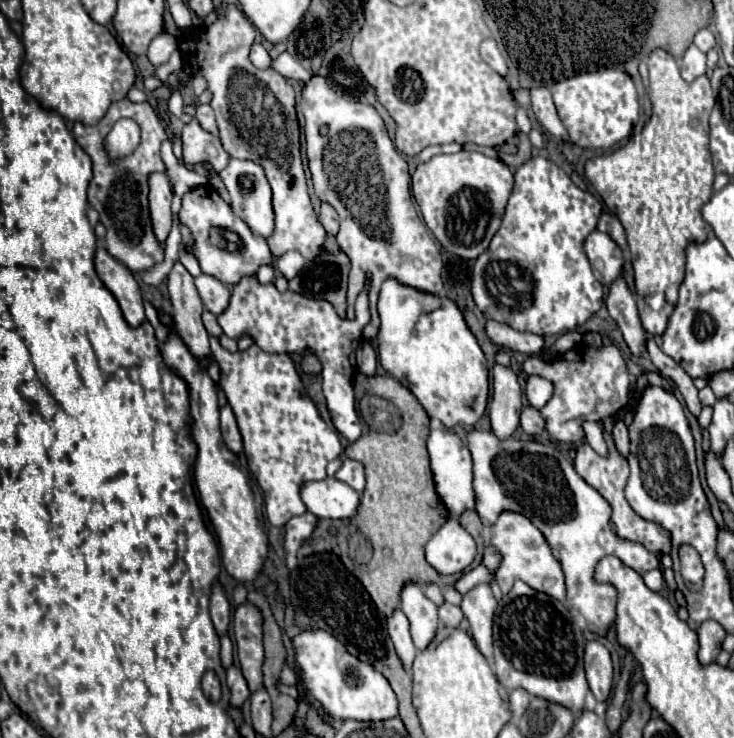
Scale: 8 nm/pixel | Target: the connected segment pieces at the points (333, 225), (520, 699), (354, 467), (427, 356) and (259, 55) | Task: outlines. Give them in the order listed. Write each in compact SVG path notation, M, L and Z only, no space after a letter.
M322 204L320 222L322 222L322 226L326 228L328 234L332 234L332 236L338 234L338 214L336 214L336 210L330 204Z
M518 688L518 690L510 692L510 710L512 710L514 718L520 718L526 712L528 704L530 704L530 694L526 690Z
M344 460L344 466L336 472L336 478L350 484L356 492L364 490L364 466L358 460Z
M386 280L380 290L380 364L382 368L408 386L420 400L430 418L438 418L446 428L456 424L474 426L488 404L488 368L486 358L464 322L458 306L444 298L434 312L420 312L416 306L416 290L396 280Z
M252 44L252 48L250 48L250 60L252 60L252 64L256 66L256 68L270 68L270 56L268 56L268 52L266 52L266 48L262 46L262 44Z

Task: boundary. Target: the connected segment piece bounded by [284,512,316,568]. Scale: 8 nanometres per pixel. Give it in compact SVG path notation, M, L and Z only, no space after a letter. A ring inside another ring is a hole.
M306 512L304 516L296 516L286 524L286 566L294 568L296 566L296 552L302 546L304 540L310 538L312 530L316 528L316 516Z

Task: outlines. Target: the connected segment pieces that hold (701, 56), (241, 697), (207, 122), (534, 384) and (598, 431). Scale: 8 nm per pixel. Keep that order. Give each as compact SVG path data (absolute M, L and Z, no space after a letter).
M694 44L686 50L686 54L680 58L680 70L682 70L682 78L686 82L696 80L698 76L706 74L706 54L700 52Z
M236 666L228 668L228 688L230 688L230 706L242 708L244 702L250 698L250 690L248 690L248 684L246 684L240 668L236 668Z
M198 104L196 106L196 120L200 122L200 126L204 130L208 130L210 134L216 134L218 128L216 128L216 120L214 120L214 112L210 108L210 104Z
M528 376L528 380L526 380L526 398L528 398L530 406L540 410L552 398L552 392L554 392L554 386L548 380L544 380L540 376Z
M586 422L584 424L584 432L586 432L586 442L600 454L600 456L608 456L608 446L604 442L602 436L602 428L596 422Z

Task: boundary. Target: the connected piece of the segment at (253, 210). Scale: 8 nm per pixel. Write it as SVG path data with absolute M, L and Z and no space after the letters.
M230 160L228 166L220 172L220 178L230 192L234 214L240 216L256 236L268 238L274 228L274 210L272 210L272 190L268 186L262 166L250 160Z

